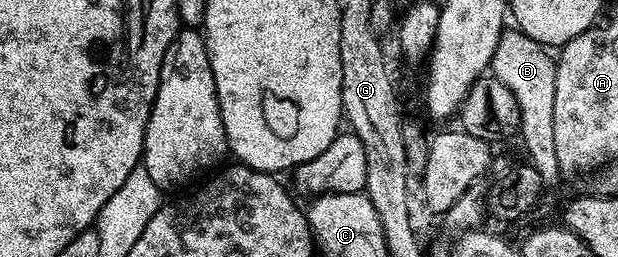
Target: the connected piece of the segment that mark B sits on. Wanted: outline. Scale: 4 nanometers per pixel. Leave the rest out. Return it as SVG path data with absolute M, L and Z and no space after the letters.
M506 28L493 54L490 72L498 81L504 82L515 95L521 112L519 137L530 154L529 163L533 164L536 170L540 170L543 181L550 182L560 176L553 129L556 65L553 57L550 58L545 52L547 51L543 45L528 38L517 28Z

